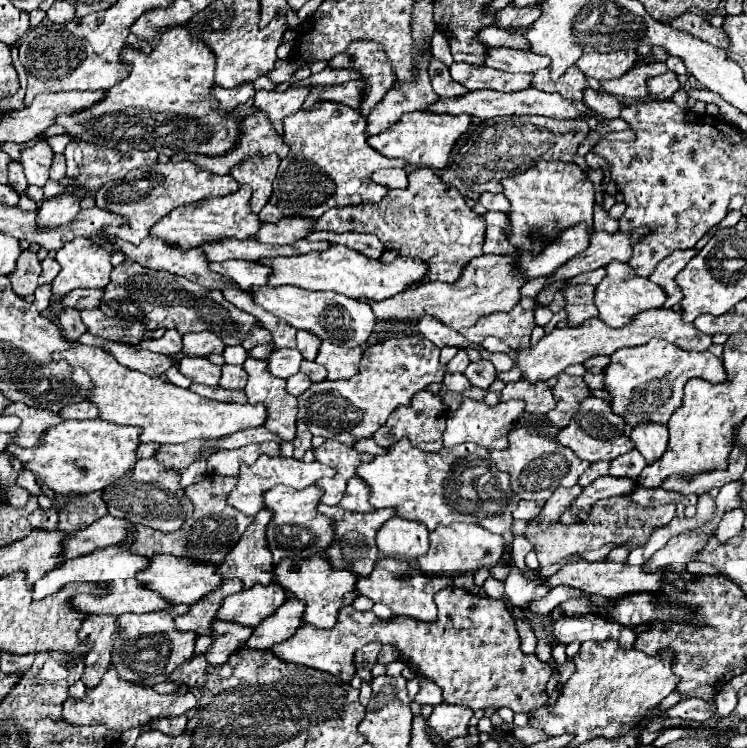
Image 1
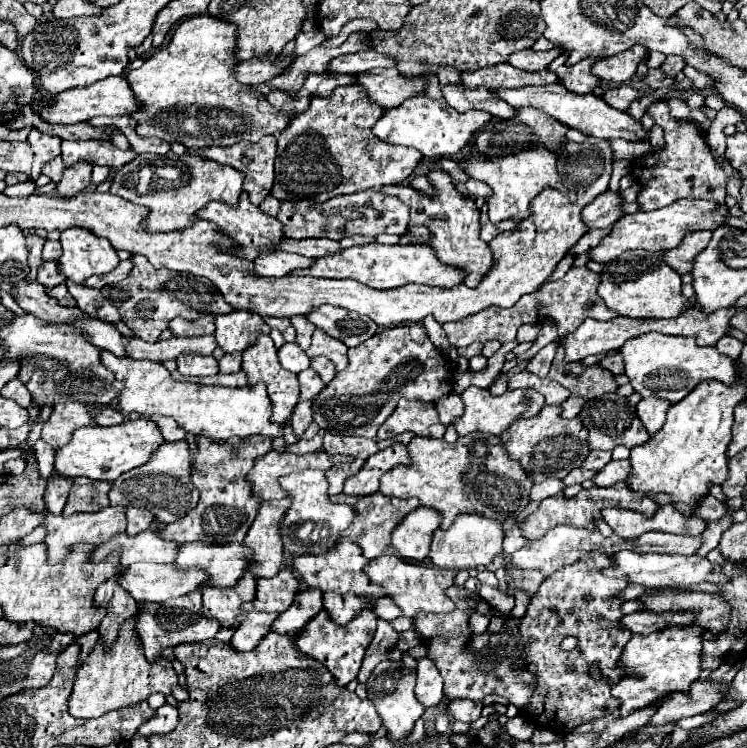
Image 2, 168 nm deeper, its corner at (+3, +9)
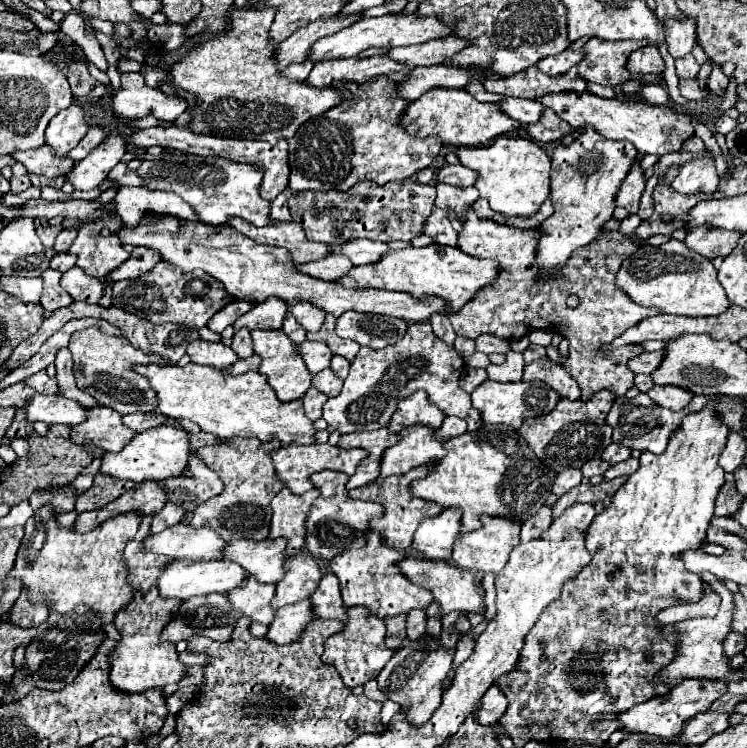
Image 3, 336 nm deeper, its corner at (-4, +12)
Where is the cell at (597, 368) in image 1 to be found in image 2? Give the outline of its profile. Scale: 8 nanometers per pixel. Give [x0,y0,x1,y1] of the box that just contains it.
[601,355,625,375]

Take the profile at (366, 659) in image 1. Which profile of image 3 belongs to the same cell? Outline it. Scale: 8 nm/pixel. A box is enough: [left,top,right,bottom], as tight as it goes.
[384,616,406,650]

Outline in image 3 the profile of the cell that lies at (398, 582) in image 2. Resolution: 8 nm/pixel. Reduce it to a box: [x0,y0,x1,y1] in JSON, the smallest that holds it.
[396,558,484,616]

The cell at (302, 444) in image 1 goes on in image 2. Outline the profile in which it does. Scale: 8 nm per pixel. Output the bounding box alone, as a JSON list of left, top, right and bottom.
[291,401,313,435]

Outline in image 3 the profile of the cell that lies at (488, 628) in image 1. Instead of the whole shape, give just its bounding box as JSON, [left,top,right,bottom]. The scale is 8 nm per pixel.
[324,606,392,688]

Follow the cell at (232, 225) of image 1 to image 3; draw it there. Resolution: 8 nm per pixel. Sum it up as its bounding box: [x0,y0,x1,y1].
[228,216,330,264]

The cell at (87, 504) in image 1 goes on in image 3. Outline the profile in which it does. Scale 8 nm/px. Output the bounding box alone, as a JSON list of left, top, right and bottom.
[74,474,134,514]

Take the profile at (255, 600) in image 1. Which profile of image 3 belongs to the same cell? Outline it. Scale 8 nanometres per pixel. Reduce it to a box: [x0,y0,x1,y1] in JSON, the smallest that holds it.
[272,554,322,610]

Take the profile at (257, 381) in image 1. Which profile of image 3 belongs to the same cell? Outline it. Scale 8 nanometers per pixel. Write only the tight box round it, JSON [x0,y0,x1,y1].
[252,330,312,402]

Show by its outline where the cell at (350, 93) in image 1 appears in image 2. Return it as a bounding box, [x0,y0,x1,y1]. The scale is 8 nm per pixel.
[359,67,425,109]

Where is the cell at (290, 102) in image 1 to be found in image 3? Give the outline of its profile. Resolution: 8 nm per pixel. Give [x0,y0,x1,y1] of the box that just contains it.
[308,14,450,62]

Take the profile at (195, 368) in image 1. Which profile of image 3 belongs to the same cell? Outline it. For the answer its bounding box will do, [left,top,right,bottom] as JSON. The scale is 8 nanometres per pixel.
[188,340,238,370]

